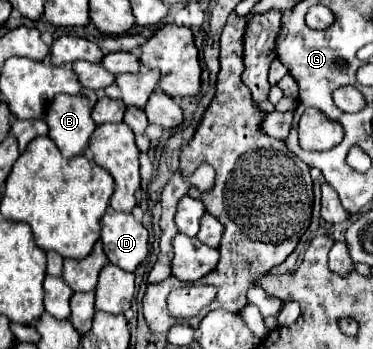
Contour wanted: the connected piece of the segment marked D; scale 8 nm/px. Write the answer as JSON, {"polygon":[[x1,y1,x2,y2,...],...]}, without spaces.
{"polygon":[[106,211,100,219,100,239,108,261,124,271,134,271,148,255,148,231,132,213]]}

